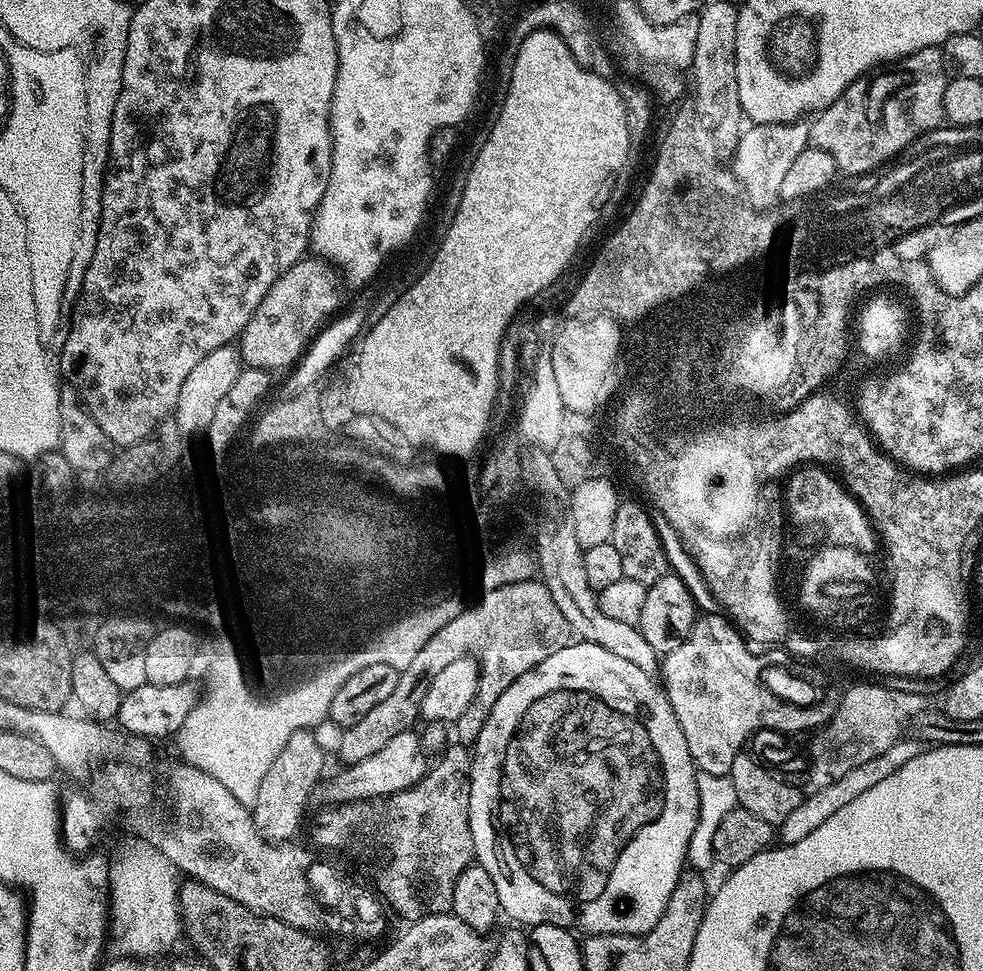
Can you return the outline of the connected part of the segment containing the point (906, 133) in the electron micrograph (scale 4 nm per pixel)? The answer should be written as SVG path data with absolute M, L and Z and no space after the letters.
M923 48L871 74L865 74L850 86L846 86L843 94L830 106L815 113L814 119L808 126L808 139L811 147L826 150L826 154L834 158L837 169L845 177L860 176L874 171L896 160L904 148L914 143L920 135L934 131L945 123L942 94L946 94L949 79L950 73L940 48Z

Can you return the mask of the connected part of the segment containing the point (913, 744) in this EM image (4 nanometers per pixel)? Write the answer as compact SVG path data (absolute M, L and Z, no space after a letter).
M899 738L888 750L883 751L876 758L847 770L846 774L830 785L824 786L818 793L805 795L801 799L800 805L778 826L779 839L786 844L802 842L802 838L806 838L806 834L814 834L814 830L818 830L818 826L822 826L822 822L826 822L826 818L838 814L838 810L842 810L842 806L854 802L854 798L866 794L866 790L870 790L870 786L878 786L878 782L882 782L884 778L890 778L890 774L894 774L894 770L906 766L906 762L910 762L922 750L921 745L915 739L907 739Z

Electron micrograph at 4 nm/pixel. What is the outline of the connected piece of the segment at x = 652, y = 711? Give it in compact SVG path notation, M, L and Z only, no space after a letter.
M569 642L558 654L550 654L546 662L538 662L534 670L526 670L494 702L494 710L490 710L490 718L486 718L486 726L482 726L482 734L478 734L471 749L470 834L474 838L475 863L481 864L490 878L494 878L501 913L517 925L553 924L594 936L641 936L658 926L658 918L662 918L680 873L686 868L687 844L699 818L699 792L697 767L690 758L682 726L678 726L663 687L648 676L651 676L649 669L634 666L634 662L626 662L626 658L615 656L602 646Z

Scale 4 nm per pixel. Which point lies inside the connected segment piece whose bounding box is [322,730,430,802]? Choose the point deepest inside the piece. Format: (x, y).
(400, 764)

